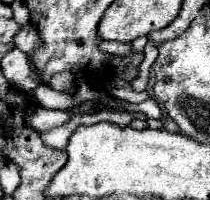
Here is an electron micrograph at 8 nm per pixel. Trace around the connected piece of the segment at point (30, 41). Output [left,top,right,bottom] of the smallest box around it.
[16,24,42,52]

